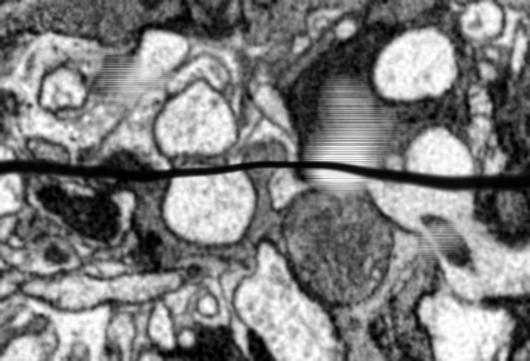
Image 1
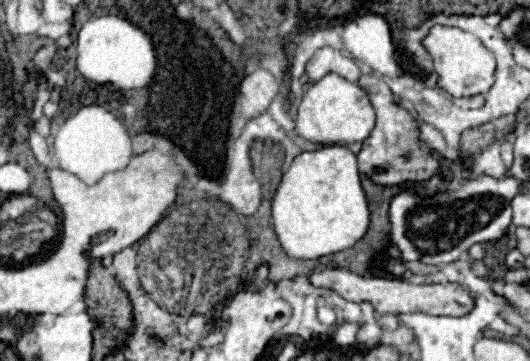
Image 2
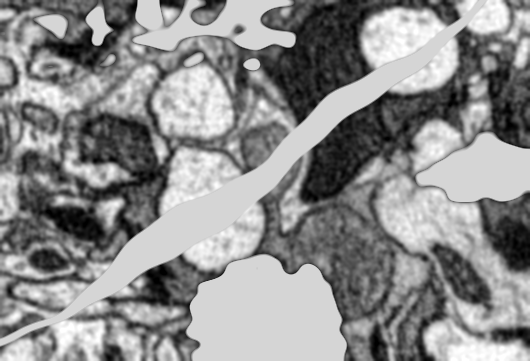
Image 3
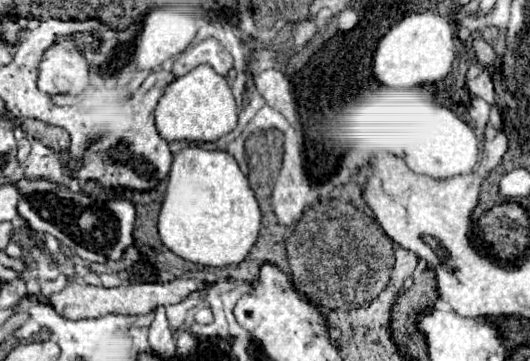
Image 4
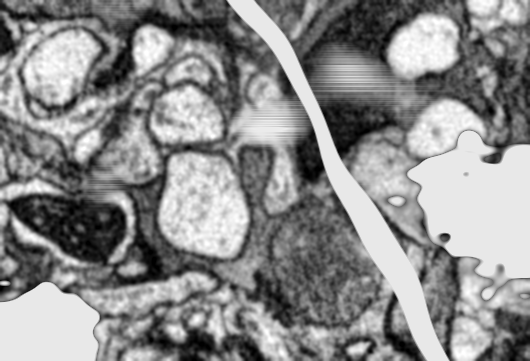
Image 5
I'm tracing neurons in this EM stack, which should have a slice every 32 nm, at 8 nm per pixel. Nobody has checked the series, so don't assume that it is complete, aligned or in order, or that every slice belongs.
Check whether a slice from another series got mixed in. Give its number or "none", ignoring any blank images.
none

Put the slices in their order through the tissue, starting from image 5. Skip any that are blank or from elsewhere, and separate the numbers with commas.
5, 2, 4, 1, 3

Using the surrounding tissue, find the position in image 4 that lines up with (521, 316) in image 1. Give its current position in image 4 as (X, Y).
(514, 330)

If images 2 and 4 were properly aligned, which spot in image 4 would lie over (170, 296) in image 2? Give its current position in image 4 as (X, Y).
(359, 294)

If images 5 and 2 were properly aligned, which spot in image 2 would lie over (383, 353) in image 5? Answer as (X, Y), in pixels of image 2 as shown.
(134, 345)

